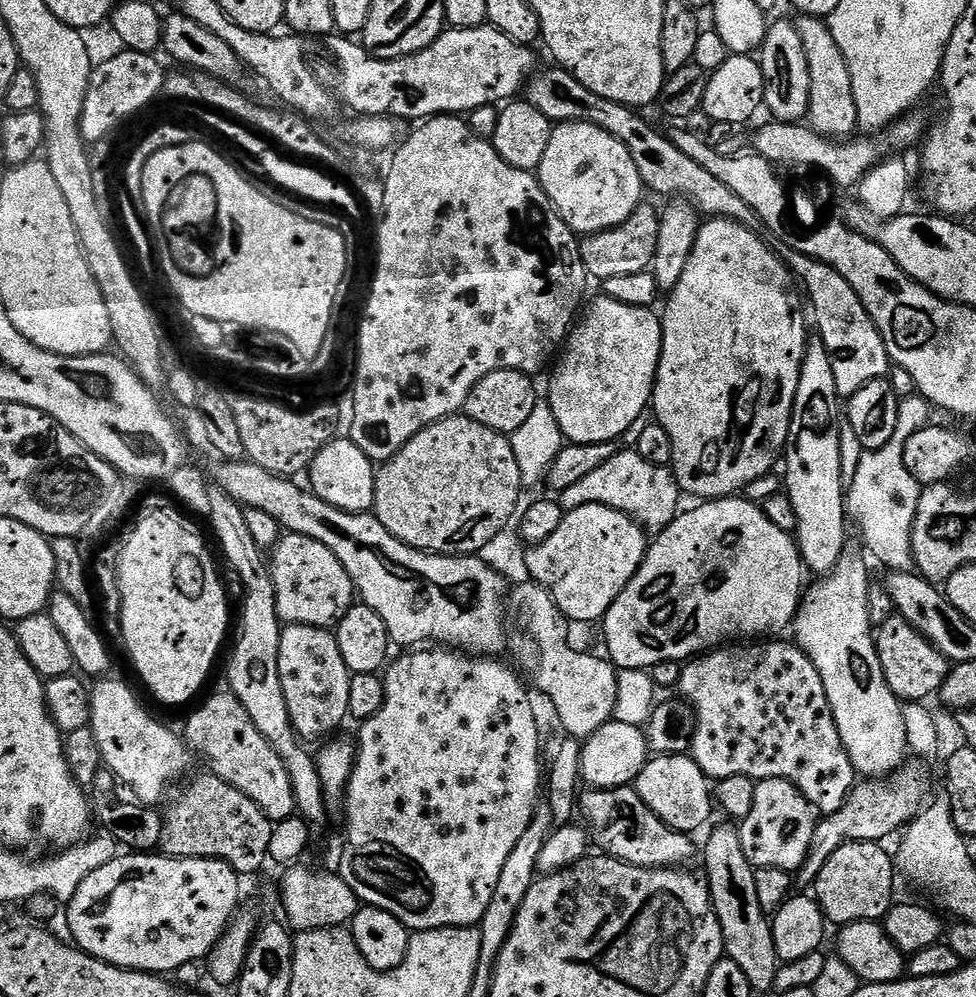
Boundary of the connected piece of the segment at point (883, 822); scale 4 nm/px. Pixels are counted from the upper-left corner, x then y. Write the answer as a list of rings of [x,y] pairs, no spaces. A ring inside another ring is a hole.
[[[905,762],[896,769],[890,776],[883,778],[868,778],[863,782],[857,783],[853,788],[851,794],[844,800],[842,810],[838,810],[834,814],[823,817],[817,823],[814,830],[814,838],[810,842],[810,850],[806,854],[806,862],[798,870],[798,880],[808,886],[815,885],[818,874],[822,874],[822,866],[826,866],[826,862],[830,862],[830,854],[834,854],[834,850],[838,850],[842,846],[846,846],[850,842],[866,842],[871,840],[873,842],[887,841],[887,836],[892,836],[901,831],[905,826],[912,823],[917,816],[920,815],[922,809],[925,807],[926,799],[924,795],[928,792],[928,772],[923,768],[923,763]]]

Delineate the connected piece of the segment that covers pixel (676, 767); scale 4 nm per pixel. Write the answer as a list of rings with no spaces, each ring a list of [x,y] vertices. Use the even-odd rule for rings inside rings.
[[[653,755],[638,774],[636,793],[676,832],[696,834],[714,812],[714,788],[691,755]]]

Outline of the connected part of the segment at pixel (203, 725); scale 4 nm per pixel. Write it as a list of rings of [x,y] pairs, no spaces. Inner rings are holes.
[[[230,690],[216,692],[192,717],[185,726],[183,735],[186,743],[197,757],[204,756],[211,775],[230,782],[246,798],[250,798],[271,820],[279,822],[297,815],[294,786],[282,758],[262,738],[258,726],[246,714],[246,706]],[[188,735],[188,736],[187,736]],[[200,755],[200,756],[199,756]]]

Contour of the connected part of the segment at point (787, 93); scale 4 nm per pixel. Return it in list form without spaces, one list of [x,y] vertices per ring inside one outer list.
[[[773,19],[769,23],[758,59],[764,75],[764,108],[772,111],[777,121],[803,121],[810,106],[810,66],[806,63],[806,49],[802,47],[802,38],[791,19]]]

